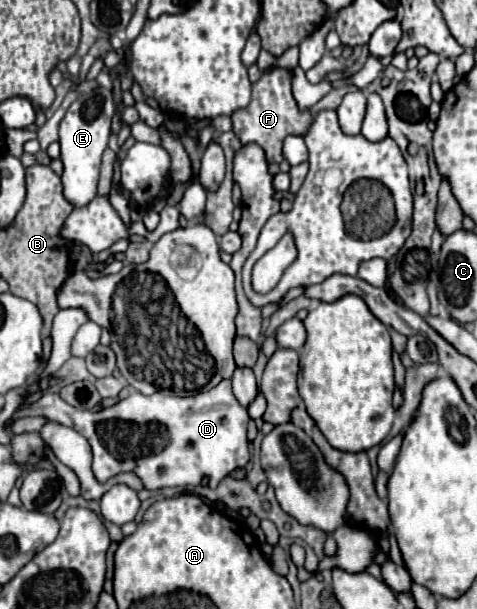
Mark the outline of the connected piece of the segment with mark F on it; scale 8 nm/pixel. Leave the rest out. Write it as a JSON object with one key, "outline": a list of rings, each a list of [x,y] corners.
{"outline":[[[275,67],[271,71],[265,71],[257,83],[253,83],[251,101],[247,107],[237,109],[231,115],[233,121],[233,133],[239,137],[241,145],[257,143],[269,163],[281,163],[281,145],[287,135],[305,135],[313,123],[311,111],[299,111],[293,95],[291,95],[291,71]]]}

